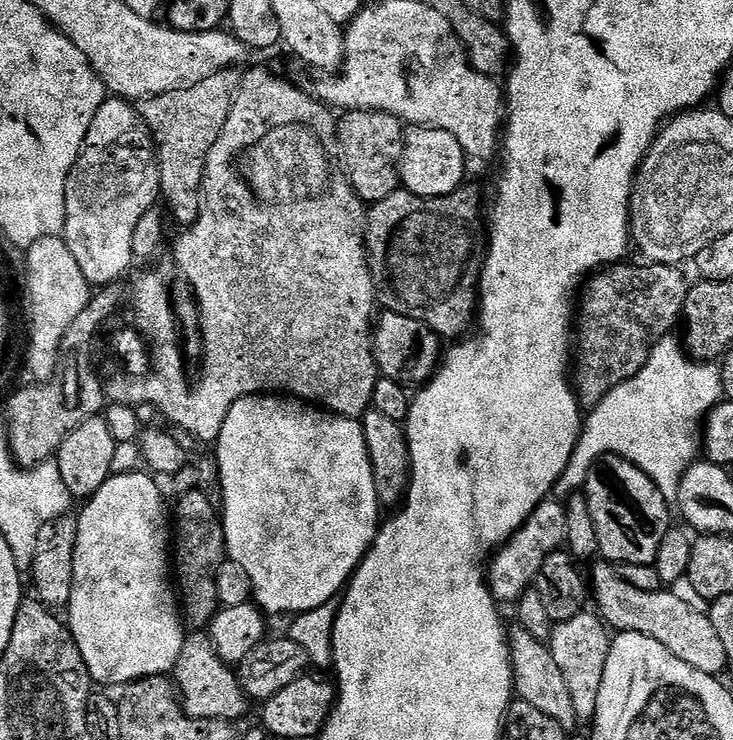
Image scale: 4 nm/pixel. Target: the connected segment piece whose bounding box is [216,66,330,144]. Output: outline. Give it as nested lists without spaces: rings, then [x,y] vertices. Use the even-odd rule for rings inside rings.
[[[258,66],[241,75],[240,85],[231,102],[230,113],[219,131],[216,143],[228,140],[228,144],[232,144],[232,140],[240,140],[240,144],[248,144],[250,140],[256,140],[256,136],[260,136],[260,128],[264,128],[264,124],[288,124],[288,120],[304,120],[304,124],[312,124],[312,112],[326,115],[330,110],[311,93],[306,94],[296,85]]]

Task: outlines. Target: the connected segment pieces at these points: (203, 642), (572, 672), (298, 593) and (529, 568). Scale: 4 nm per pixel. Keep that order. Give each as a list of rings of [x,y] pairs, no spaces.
[[[192,630],[182,642],[182,654],[174,669],[174,684],[179,692],[184,713],[195,720],[227,720],[237,722],[248,712],[250,701],[242,690],[239,675],[233,665],[225,662],[214,650],[207,631]]]
[[[585,610],[567,619],[566,622],[555,623],[551,638],[548,641],[554,662],[569,687],[570,699],[573,701],[574,712],[579,723],[593,721],[597,712],[598,691],[601,689],[602,675],[609,657],[611,633],[597,613]]]
[[[261,394],[243,396],[224,419],[219,440],[214,444],[214,455],[220,467],[218,492],[224,495],[222,504],[222,523],[224,525],[224,551],[227,559],[238,562],[246,574],[250,585],[250,596],[261,612],[272,616],[284,616],[314,610],[324,603],[335,601],[343,593],[347,583],[356,572],[356,567],[364,561],[365,554],[376,541],[376,533],[382,523],[382,505],[374,486],[374,469],[364,437],[364,425],[359,419],[350,416],[338,416],[323,407],[313,406],[300,399],[289,398],[284,394]]]
[[[555,498],[543,500],[527,520],[501,548],[496,549],[486,568],[486,579],[492,590],[492,597],[501,605],[515,605],[535,585],[536,576],[542,570],[542,562],[550,554],[565,547],[566,510],[564,504]]]

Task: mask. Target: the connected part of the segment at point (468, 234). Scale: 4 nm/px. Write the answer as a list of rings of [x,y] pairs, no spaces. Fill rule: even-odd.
[[[461,187],[449,196],[430,197],[397,190],[390,194],[390,198],[371,205],[366,212],[364,251],[368,253],[368,266],[372,270],[379,307],[406,318],[421,320],[441,338],[463,337],[473,327],[478,312],[478,281],[482,267],[478,255],[482,248],[482,204],[480,208],[475,190],[468,187]]]

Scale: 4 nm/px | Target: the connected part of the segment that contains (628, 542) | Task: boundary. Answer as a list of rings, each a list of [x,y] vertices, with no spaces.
[[[601,456],[592,463],[586,481],[590,518],[598,530],[600,556],[605,561],[622,564],[655,565],[658,546],[673,523],[670,501],[638,466],[621,456]]]

